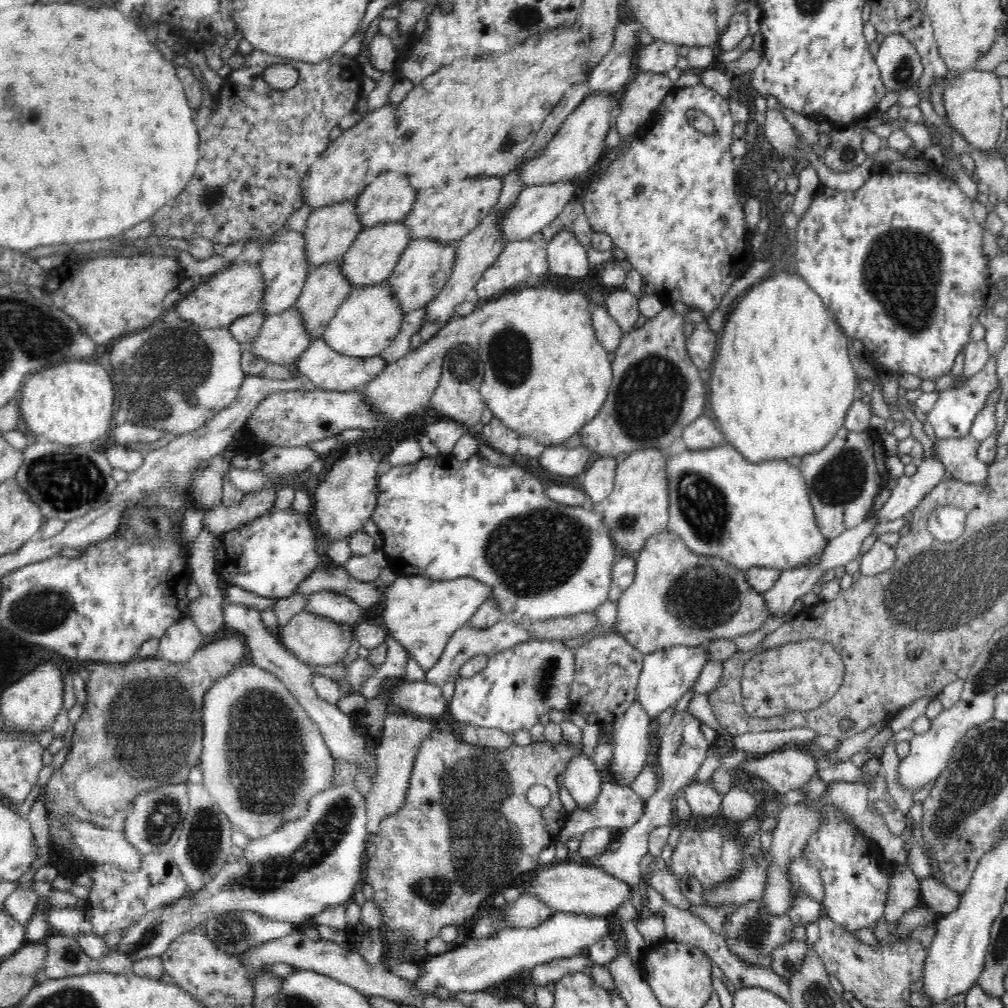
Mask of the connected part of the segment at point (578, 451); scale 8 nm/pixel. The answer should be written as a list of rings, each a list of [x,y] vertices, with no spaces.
[[[584,444],[574,448],[556,445],[548,447],[538,457],[535,464],[538,468],[554,474],[554,476],[577,476],[588,466],[591,450]]]

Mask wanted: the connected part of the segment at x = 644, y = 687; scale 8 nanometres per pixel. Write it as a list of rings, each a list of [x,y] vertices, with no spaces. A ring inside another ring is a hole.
[[[707,644],[666,648],[644,655],[642,672],[636,686],[636,700],[640,701],[648,717],[658,717],[667,708],[676,705],[684,693],[698,680],[702,668],[709,662]]]

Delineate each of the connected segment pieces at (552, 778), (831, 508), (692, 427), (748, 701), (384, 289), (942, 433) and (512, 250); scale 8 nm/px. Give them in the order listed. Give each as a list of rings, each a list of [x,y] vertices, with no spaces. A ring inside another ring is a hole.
[[[431,732],[429,739],[423,742],[418,754],[415,757],[411,768],[410,784],[407,785],[406,795],[403,797],[403,804],[399,806],[390,816],[383,817],[379,821],[379,831],[377,832],[376,852],[374,858],[364,867],[364,882],[373,887],[373,899],[382,907],[382,922],[385,926],[398,929],[406,935],[406,948],[404,955],[412,956],[426,955],[426,944],[428,940],[439,936],[442,927],[448,925],[464,924],[466,920],[474,920],[478,912],[482,912],[482,904],[490,900],[490,896],[498,896],[498,893],[506,892],[510,884],[518,884],[522,876],[530,876],[530,872],[538,872],[542,865],[539,863],[540,852],[552,843],[557,843],[559,832],[564,828],[568,815],[559,802],[560,777],[569,767],[569,763],[579,755],[586,752],[583,748],[582,740],[566,740],[566,736],[558,736],[558,740],[538,740],[538,743],[526,744],[526,746],[512,745],[510,748],[488,748],[474,744],[467,744],[462,740],[456,740],[454,734],[450,732]],[[534,785],[544,785],[550,788],[552,798],[547,806],[536,808],[530,804],[526,798],[526,793]]]
[[[840,428],[822,450],[802,456],[798,467],[809,492],[816,524],[826,539],[832,540],[842,531],[858,526],[873,513],[874,496],[884,480],[876,476],[872,442],[864,433]]]
[[[704,414],[684,428],[681,438],[688,451],[706,451],[725,443],[722,431]]]
[[[807,639],[758,652],[743,668],[739,689],[746,713],[774,717],[785,711],[814,712],[832,698],[845,676],[843,658],[828,643]]]
[[[387,279],[359,286],[348,294],[334,318],[326,325],[323,339],[330,348],[344,356],[376,356],[386,350],[390,342],[396,338],[404,315],[405,310],[401,308],[401,302],[397,300]]]
[[[998,356],[988,359],[985,366],[968,381],[964,386],[954,387],[938,392],[938,400],[928,412],[927,419],[934,428],[935,436],[941,438],[962,438],[969,434],[969,430],[976,413],[985,405],[988,395],[998,389],[999,379],[997,376]]]
[[[527,239],[509,242],[505,250],[502,251],[502,255],[498,256],[496,263],[478,279],[475,284],[474,297],[476,300],[482,301],[496,300],[508,293],[515,292],[518,288],[522,288],[524,278],[543,277],[546,274],[548,275],[548,270],[547,251],[541,244],[535,244]]]

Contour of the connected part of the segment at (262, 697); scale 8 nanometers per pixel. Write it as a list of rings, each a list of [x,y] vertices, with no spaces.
[[[254,663],[238,664],[203,694],[200,714],[204,732],[197,762],[204,775],[203,788],[228,817],[233,830],[248,834],[251,840],[276,831],[284,821],[301,817],[312,796],[334,787],[335,759],[319,727],[274,673]]]

